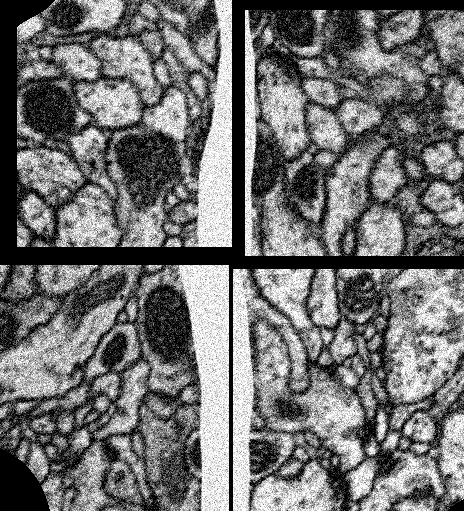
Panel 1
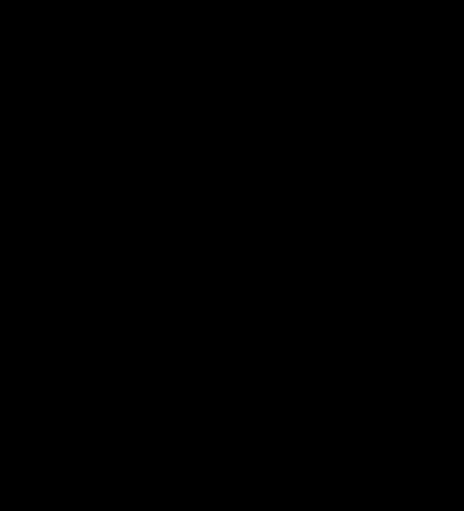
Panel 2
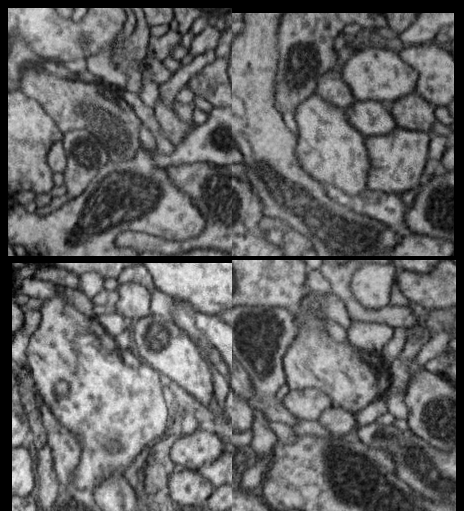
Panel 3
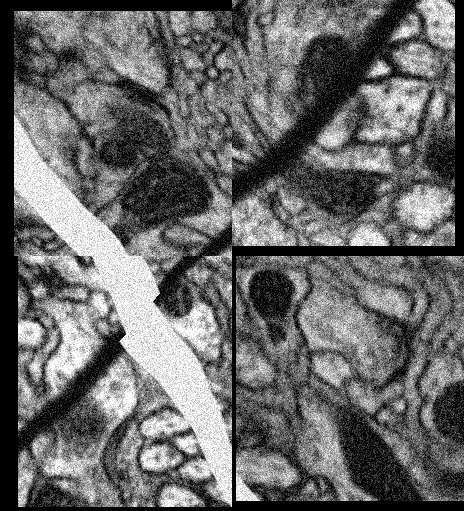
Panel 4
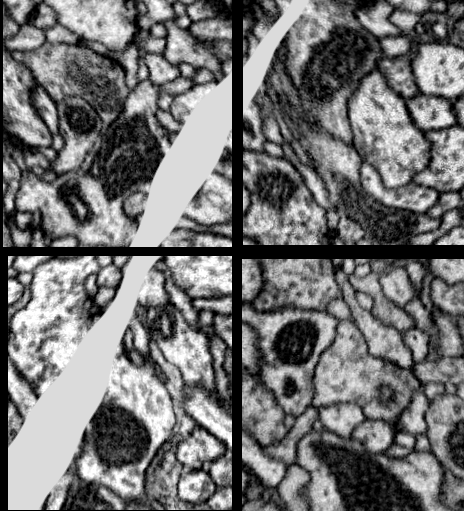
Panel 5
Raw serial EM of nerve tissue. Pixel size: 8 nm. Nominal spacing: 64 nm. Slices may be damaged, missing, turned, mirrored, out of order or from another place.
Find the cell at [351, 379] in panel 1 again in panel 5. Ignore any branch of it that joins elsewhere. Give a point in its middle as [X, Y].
[124, 413]

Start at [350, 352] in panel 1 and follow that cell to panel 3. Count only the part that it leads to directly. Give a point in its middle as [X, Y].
[135, 300]

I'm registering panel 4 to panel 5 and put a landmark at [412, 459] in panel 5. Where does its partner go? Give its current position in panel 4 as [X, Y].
[400, 429]

